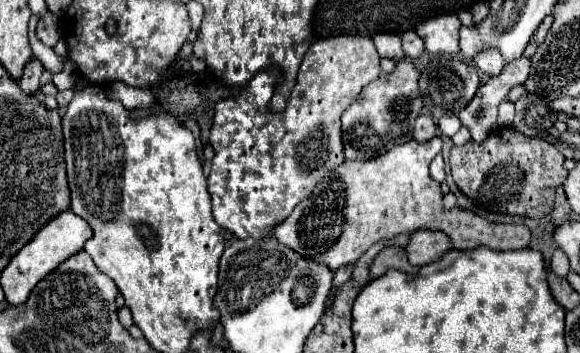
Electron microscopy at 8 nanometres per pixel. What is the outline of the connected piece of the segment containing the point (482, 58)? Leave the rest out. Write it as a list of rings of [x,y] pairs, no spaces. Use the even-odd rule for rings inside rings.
[[[496,47],[480,51],[480,53],[474,57],[474,61],[476,61],[476,67],[478,67],[480,71],[488,73],[490,77],[500,75],[500,73],[504,71],[504,67],[506,67],[506,61],[504,61],[502,53],[500,53]]]

